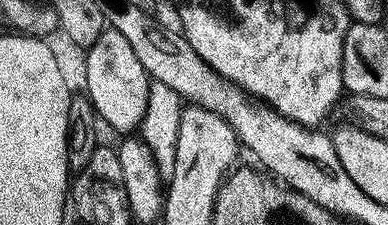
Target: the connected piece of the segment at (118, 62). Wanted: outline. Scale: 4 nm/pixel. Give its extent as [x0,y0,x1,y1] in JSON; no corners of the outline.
[86,28,150,132]

